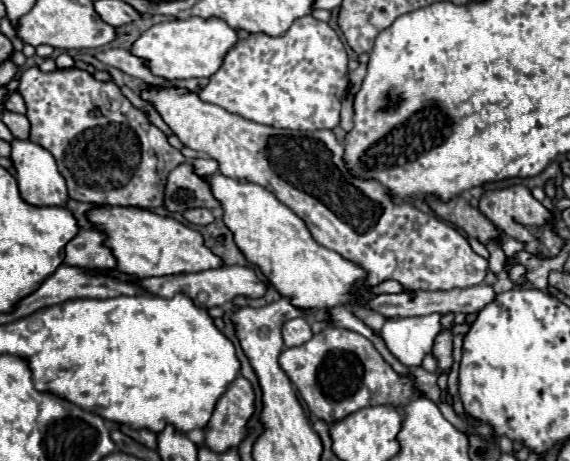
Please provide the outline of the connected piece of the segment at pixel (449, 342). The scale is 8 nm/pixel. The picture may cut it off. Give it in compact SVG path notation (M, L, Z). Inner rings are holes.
M453 312L441 314L441 332L433 342L433 356L437 358L439 374L449 374L453 366L453 326L455 326L453 318L455 318Z

